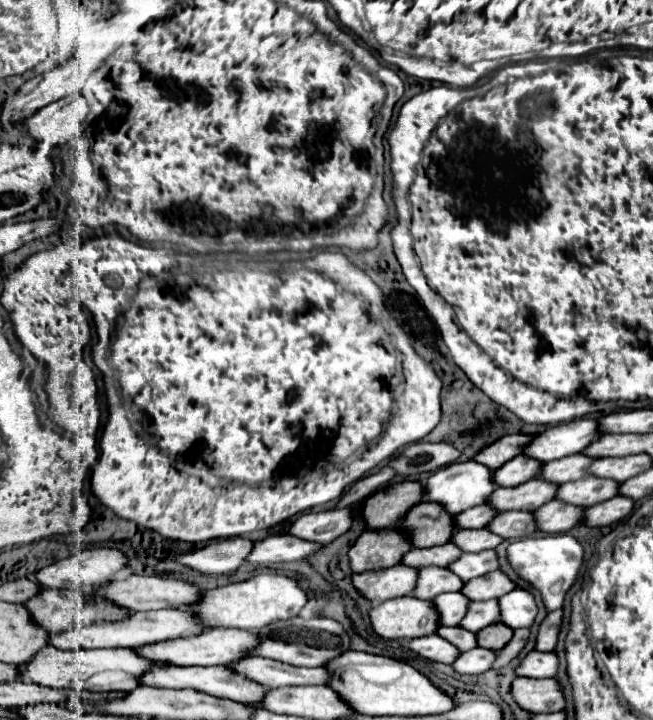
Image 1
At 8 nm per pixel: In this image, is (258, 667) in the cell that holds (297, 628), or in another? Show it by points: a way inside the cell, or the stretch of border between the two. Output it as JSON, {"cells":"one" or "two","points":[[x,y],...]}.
{"cells":"two","points":[[254,655],[270,658],[273,660],[278,660],[279,662],[284,662],[285,664],[292,664],[293,666],[326,667]]}

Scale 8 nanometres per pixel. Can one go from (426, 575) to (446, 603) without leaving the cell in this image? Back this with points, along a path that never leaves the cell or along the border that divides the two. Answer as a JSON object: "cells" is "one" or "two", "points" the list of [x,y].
{"cells":"two","points":[[433,601],[437,596],[440,596],[441,594],[461,591]]}

